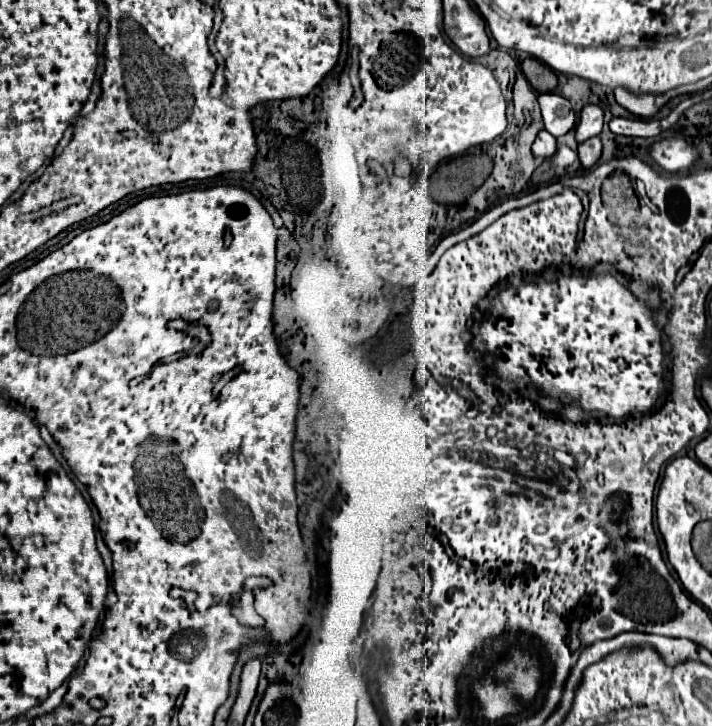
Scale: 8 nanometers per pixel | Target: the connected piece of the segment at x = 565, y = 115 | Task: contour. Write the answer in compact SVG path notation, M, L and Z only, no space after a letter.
M545 92L545 94L539 94L539 106L545 120L545 130L551 132L555 138L567 134L573 128L575 112L567 98L555 92Z

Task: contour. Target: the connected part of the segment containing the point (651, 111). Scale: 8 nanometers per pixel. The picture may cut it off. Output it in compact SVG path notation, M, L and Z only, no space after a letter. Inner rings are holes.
M615 88L615 100L635 116L651 118L657 114L655 96L629 96L629 92L625 92L625 88Z

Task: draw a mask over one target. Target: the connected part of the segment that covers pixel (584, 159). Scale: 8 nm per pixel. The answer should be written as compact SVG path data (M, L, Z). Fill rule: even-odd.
M599 136L589 138L587 142L583 142L579 146L579 160L581 160L581 166L585 170L593 168L599 158L601 158L601 140L599 140Z

